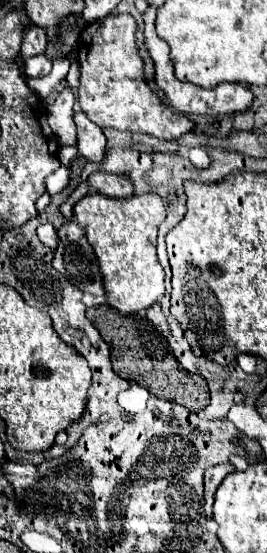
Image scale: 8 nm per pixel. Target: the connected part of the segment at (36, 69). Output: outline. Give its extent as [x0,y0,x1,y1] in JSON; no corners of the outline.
[24,55,52,79]

